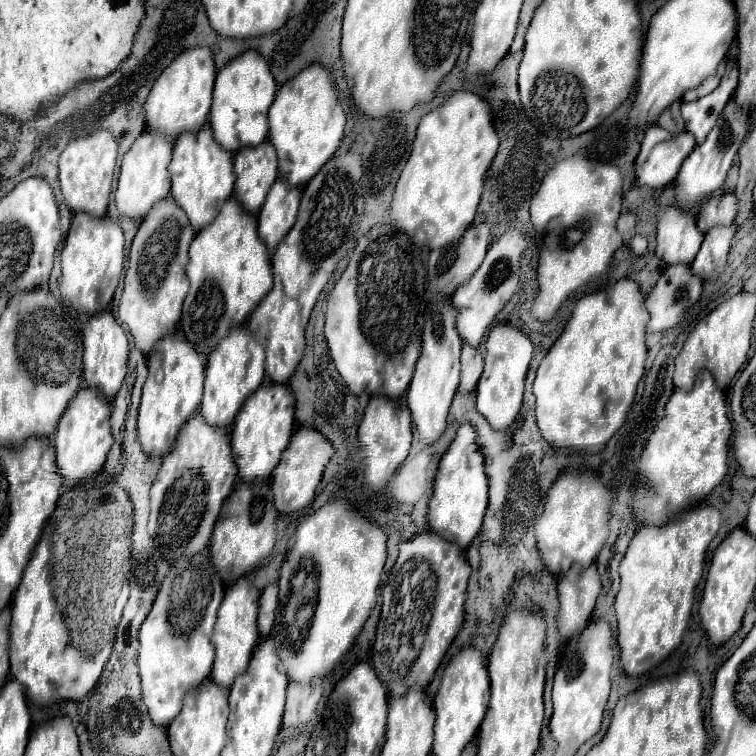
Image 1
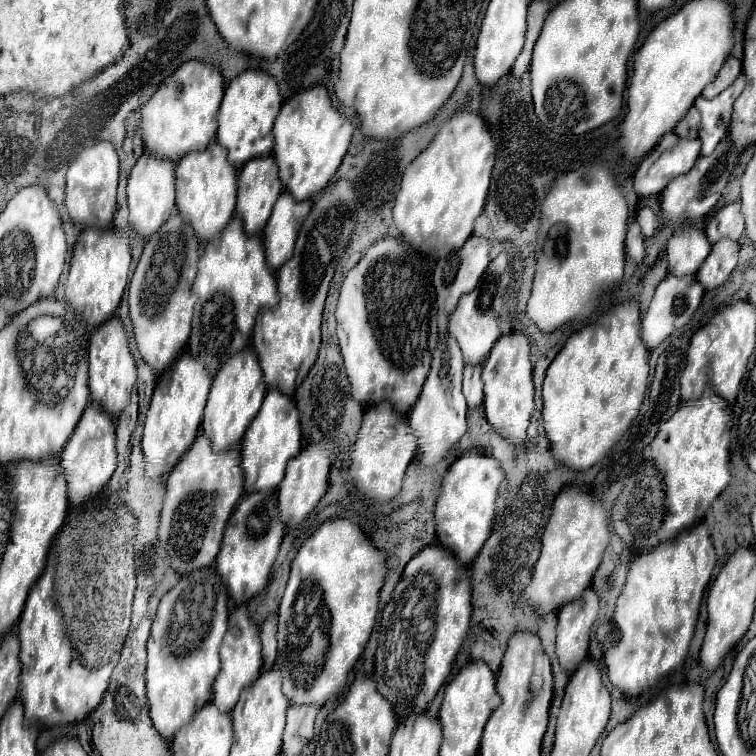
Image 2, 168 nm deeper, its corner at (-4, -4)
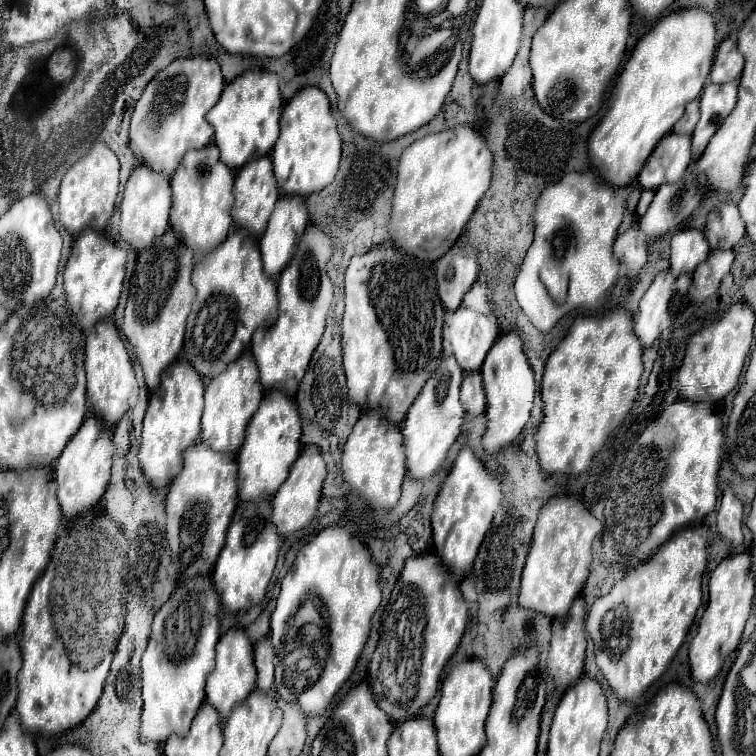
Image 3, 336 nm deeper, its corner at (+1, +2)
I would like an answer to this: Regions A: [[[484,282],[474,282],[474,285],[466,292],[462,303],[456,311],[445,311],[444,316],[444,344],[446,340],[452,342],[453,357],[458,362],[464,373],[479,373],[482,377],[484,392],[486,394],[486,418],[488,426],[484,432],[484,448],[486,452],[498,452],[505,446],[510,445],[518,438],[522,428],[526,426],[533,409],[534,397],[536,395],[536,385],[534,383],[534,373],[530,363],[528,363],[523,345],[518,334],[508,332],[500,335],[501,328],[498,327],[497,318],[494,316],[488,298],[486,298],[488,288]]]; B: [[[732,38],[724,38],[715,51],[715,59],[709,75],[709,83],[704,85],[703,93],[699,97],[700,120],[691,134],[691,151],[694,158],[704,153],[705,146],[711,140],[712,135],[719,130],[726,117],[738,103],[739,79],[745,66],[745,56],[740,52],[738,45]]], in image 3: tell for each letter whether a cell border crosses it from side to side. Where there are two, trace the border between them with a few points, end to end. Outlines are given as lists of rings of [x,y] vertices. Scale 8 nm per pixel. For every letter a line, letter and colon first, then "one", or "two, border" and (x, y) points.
A: two, border (499, 334), (489, 348), (479, 368), (479, 372)
B: two, border (738, 81), (730, 80), (723, 83), (709, 83)

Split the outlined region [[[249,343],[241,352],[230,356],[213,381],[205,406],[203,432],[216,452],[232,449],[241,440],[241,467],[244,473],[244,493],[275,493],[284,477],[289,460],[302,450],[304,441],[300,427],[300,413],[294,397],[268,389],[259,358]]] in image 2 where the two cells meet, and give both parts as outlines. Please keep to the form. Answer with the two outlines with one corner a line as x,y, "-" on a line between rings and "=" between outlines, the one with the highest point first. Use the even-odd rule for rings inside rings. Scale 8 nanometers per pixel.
249,343
241,352
230,356
217,373
213,381
205,406
203,418
203,432
210,440
211,448
216,452
232,449
245,435
246,428
253,423
255,416
261,409
268,387
264,382
264,373
261,369
259,358
=
268,389
259,413
253,423
246,428
241,441
241,467
244,473
245,494
278,491
286,464
297,456
304,444
299,414
294,397
286,396
284,392
276,389

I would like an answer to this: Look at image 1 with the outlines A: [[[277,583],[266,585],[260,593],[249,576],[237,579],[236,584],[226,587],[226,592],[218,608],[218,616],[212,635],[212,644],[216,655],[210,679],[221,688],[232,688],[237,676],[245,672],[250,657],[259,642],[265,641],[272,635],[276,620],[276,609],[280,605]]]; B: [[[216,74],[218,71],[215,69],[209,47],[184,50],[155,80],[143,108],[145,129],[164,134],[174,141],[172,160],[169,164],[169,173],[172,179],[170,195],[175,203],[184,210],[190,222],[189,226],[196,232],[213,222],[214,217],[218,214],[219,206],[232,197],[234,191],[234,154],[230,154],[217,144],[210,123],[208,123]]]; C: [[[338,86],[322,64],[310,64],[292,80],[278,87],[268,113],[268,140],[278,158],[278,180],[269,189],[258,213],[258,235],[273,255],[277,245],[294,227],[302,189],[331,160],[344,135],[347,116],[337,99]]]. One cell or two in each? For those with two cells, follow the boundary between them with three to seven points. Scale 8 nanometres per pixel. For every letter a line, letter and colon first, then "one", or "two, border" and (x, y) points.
A: two, border (260, 593), (257, 600), (256, 617), (256, 627), (260, 641)
B: two, border (207, 123), (205, 122), (196, 131), (182, 132), (175, 141)
C: two, border (278, 179), (282, 179), (292, 187), (301, 189)

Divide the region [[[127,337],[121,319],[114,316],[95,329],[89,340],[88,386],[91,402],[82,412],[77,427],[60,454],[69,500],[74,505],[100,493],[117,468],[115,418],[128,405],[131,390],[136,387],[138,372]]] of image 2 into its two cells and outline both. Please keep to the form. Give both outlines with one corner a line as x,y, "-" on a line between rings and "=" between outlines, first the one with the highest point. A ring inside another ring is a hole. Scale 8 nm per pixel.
117,316
103,322
91,335
88,348
88,386
90,399
111,417
117,418
129,403
131,390
136,387
137,369
129,347
129,338
=
89,402
78,420
77,427
68,442
62,448
60,464
66,478
71,504
77,505
97,495
106,486
117,468
115,448
116,421
97,403

